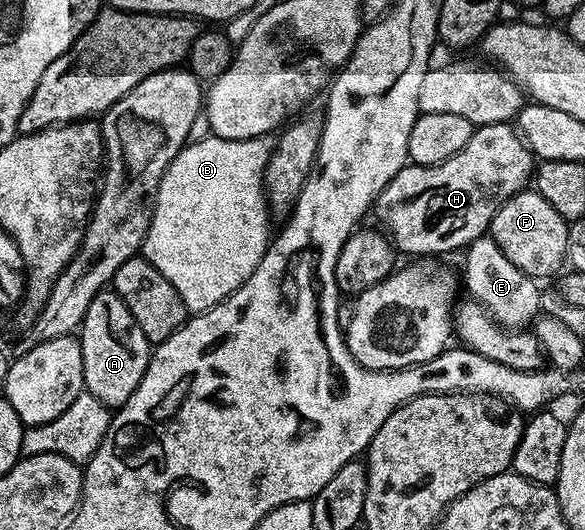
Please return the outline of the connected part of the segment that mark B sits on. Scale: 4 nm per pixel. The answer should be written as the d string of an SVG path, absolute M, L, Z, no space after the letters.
M216 135L196 143L188 142L165 169L156 193L151 224L141 248L142 258L148 259L177 289L188 312L208 311L225 301L250 275L261 257L265 257L267 244L273 235L272 216L267 206L267 193L263 185L263 171L273 150L270 138L229 141Z

